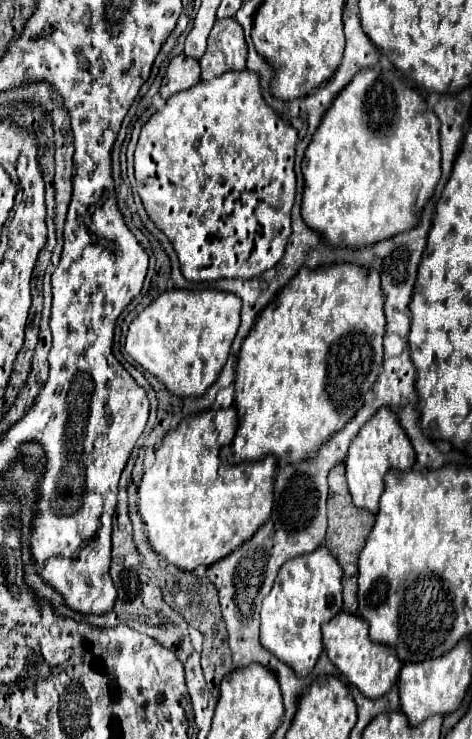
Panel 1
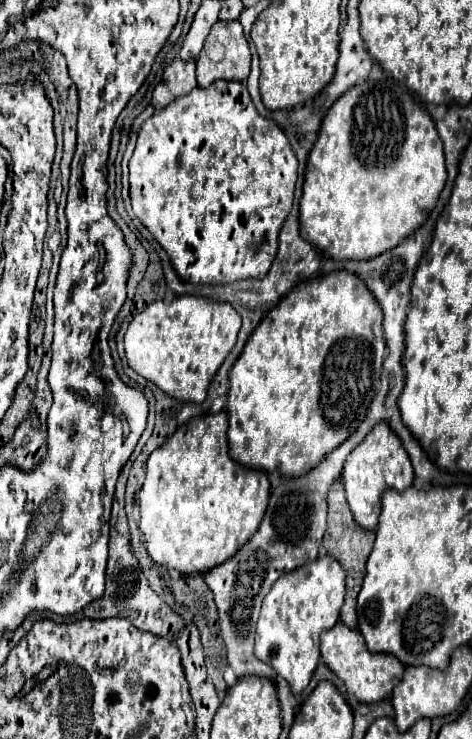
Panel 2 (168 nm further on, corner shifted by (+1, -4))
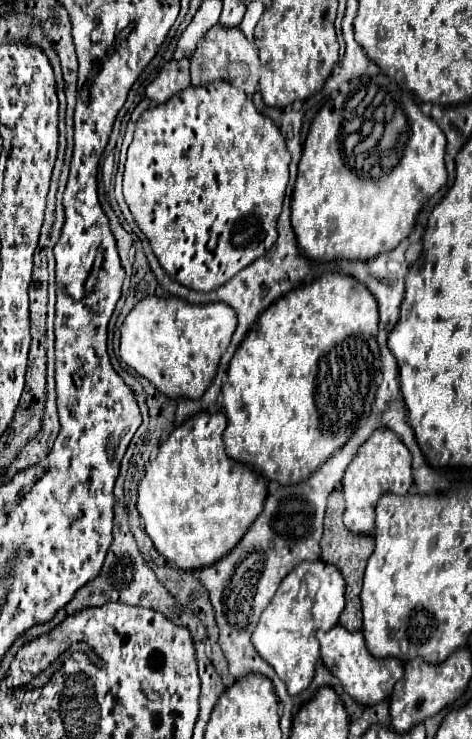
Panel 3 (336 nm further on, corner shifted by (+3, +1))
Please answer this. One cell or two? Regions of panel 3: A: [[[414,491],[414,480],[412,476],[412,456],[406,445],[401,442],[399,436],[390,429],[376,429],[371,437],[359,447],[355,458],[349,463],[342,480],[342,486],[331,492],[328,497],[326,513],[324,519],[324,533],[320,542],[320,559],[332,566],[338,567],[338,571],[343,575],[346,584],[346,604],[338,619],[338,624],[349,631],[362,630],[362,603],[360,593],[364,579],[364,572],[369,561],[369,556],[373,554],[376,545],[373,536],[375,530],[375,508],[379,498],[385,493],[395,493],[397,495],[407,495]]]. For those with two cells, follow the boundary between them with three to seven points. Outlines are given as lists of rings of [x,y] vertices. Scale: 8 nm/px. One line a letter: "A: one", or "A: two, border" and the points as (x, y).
A: two, border (341, 487), (344, 499), (343, 523), (353, 532), (372, 535)

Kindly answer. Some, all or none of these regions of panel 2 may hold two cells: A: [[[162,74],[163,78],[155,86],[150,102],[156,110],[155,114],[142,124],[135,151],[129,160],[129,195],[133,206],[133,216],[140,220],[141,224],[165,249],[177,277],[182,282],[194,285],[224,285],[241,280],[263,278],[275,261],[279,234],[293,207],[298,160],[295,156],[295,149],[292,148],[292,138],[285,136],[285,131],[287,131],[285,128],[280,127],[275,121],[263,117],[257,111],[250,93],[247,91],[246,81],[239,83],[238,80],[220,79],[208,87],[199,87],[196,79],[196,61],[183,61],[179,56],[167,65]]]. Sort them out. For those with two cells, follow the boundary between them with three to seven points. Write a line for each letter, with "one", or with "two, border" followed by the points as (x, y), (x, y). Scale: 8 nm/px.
A: two, border (197, 86), (176, 98), (156, 111)

